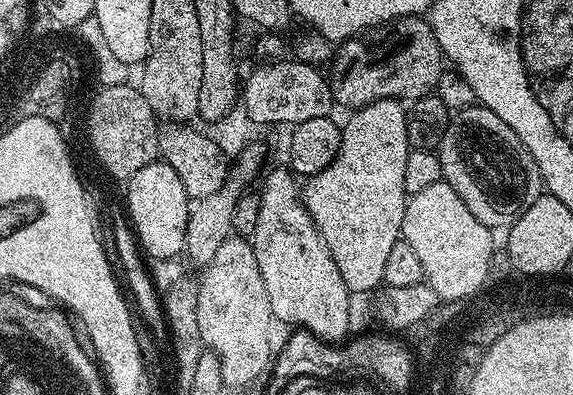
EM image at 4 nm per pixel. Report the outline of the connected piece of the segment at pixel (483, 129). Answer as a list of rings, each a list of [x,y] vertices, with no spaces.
[[[474,105],[452,112],[447,133],[443,133],[443,141],[436,152],[441,158],[444,182],[449,183],[451,189],[459,193],[459,197],[463,197],[463,205],[467,205],[471,214],[490,229],[512,227],[513,222],[525,212],[525,208],[530,207],[543,193],[541,174],[539,165],[535,165],[535,157],[527,153],[523,141],[515,137],[514,131],[508,125],[503,125],[503,121],[499,121],[499,117],[495,117],[495,113],[491,113],[491,109],[486,107]]]

